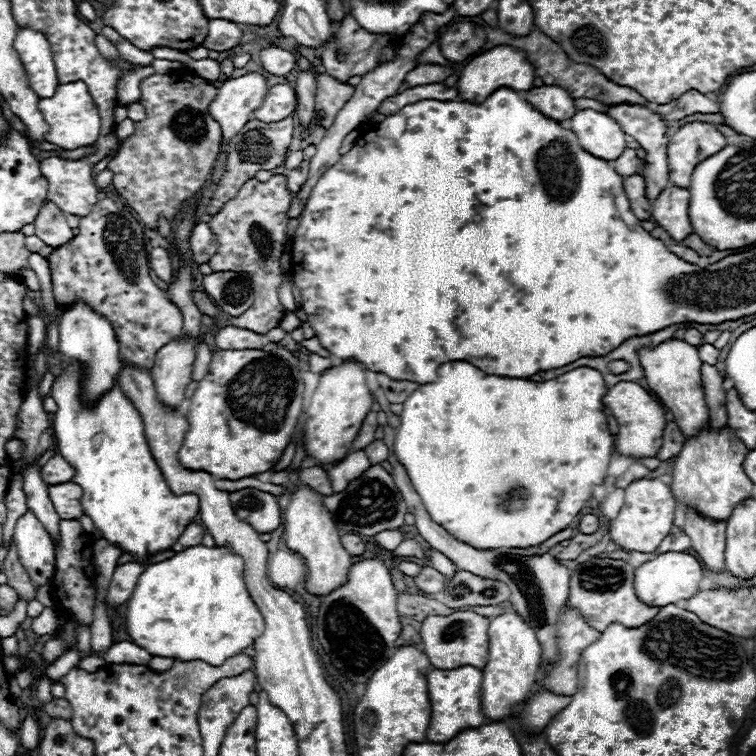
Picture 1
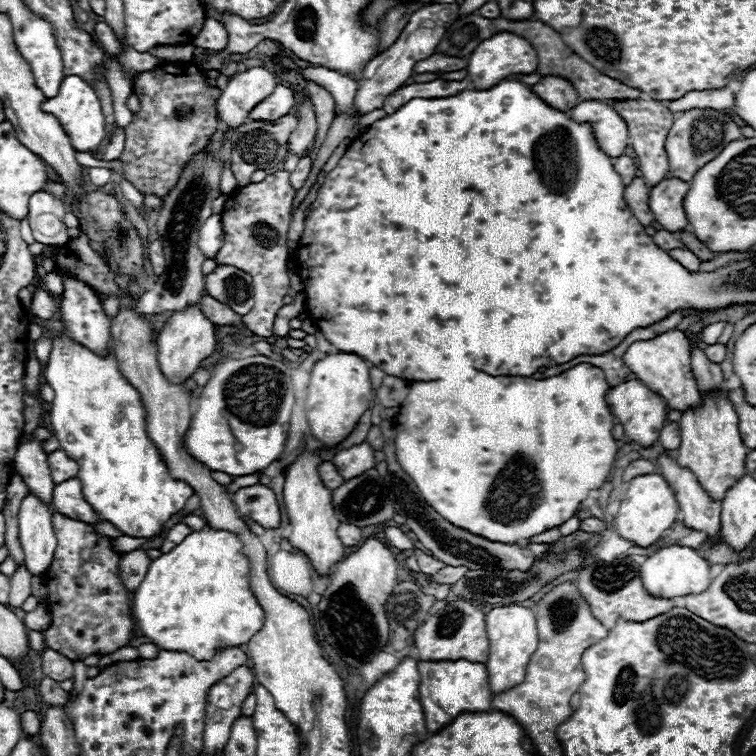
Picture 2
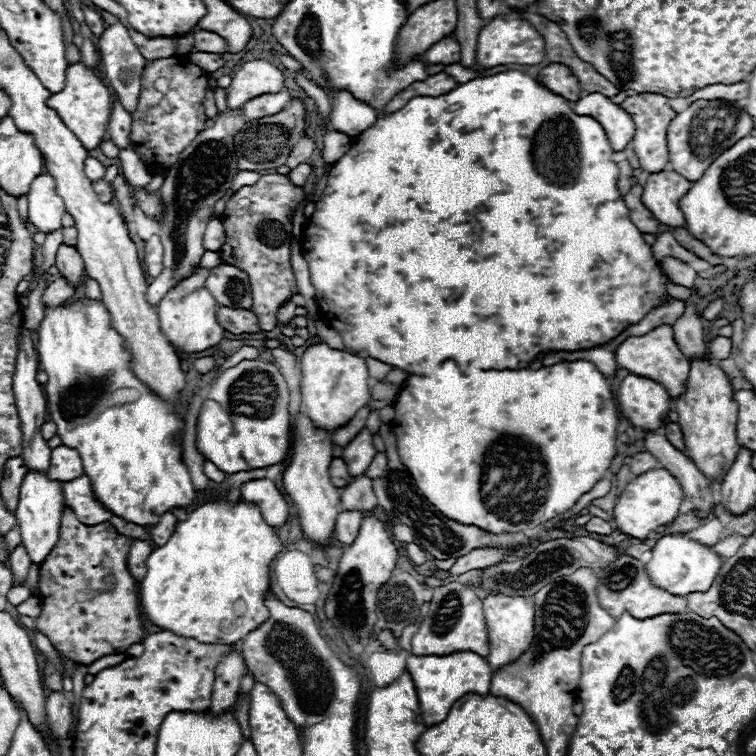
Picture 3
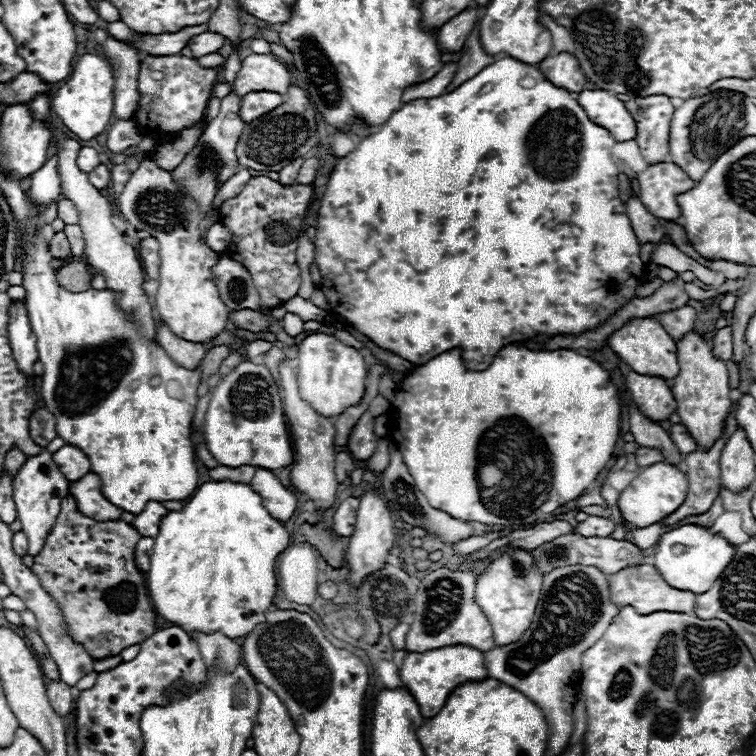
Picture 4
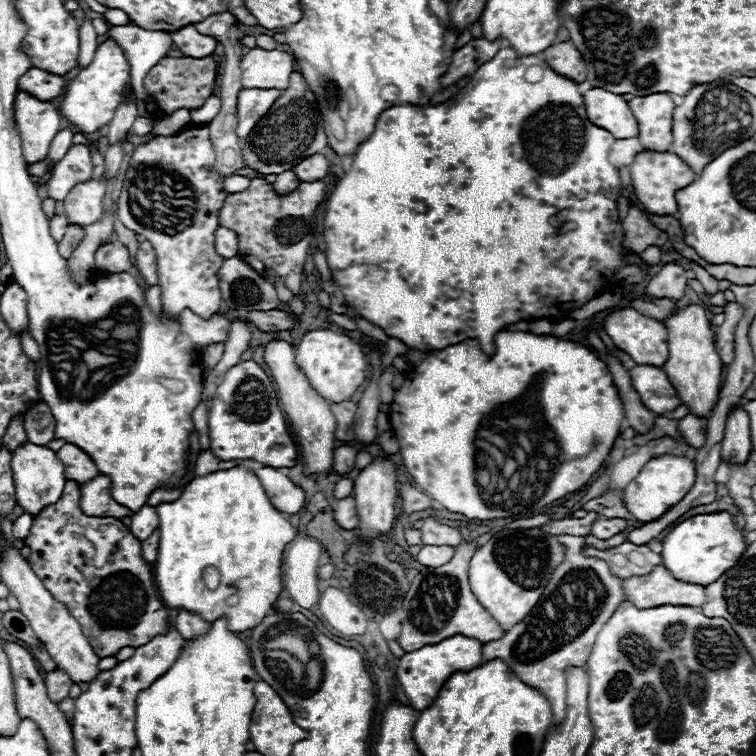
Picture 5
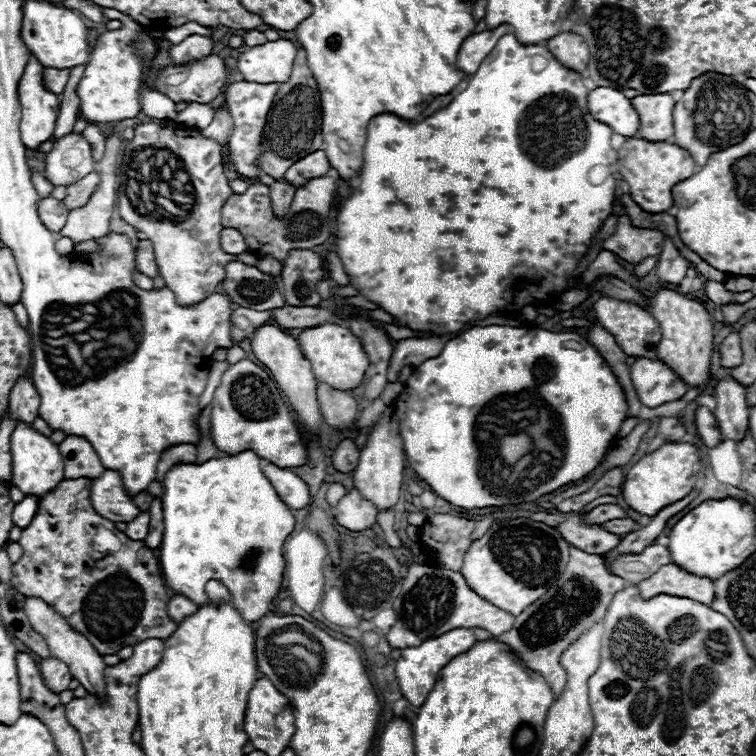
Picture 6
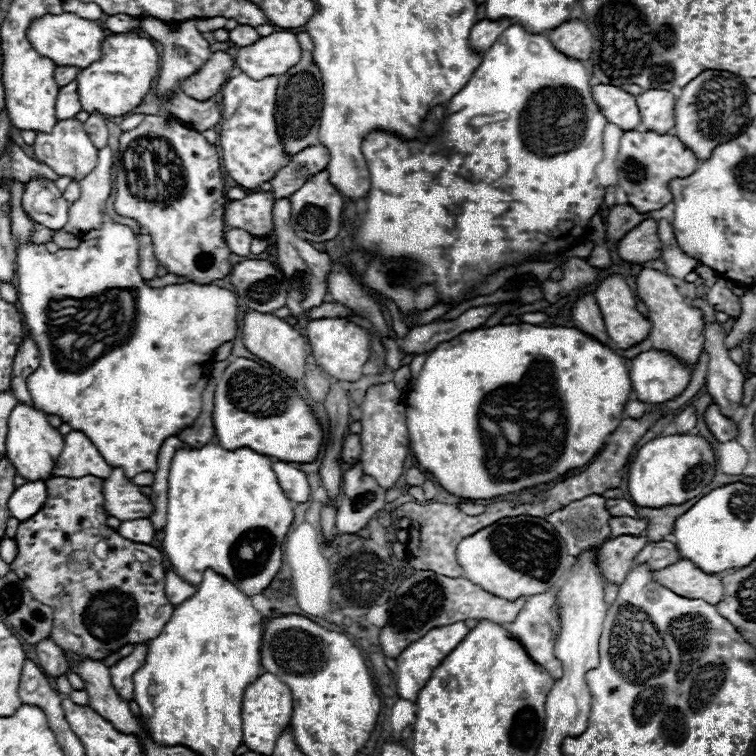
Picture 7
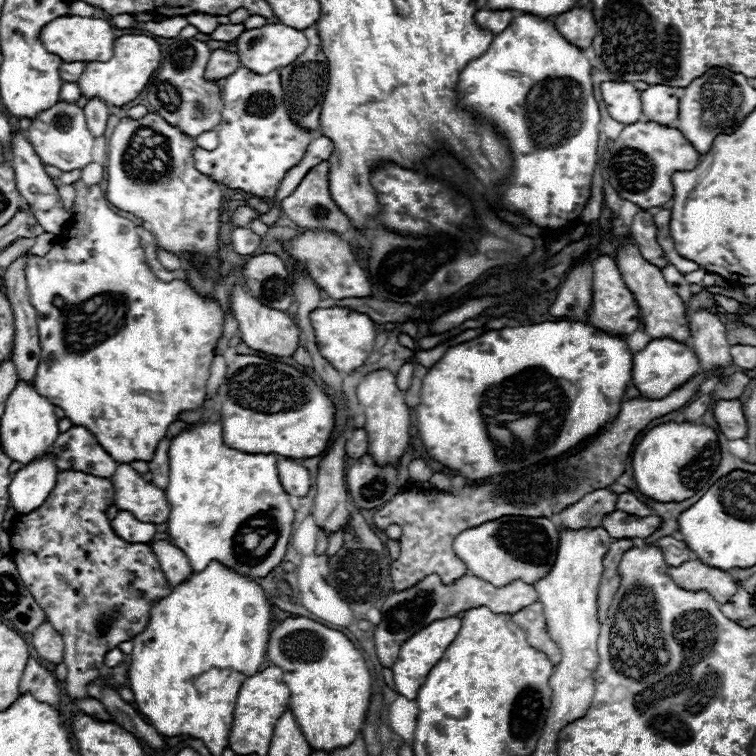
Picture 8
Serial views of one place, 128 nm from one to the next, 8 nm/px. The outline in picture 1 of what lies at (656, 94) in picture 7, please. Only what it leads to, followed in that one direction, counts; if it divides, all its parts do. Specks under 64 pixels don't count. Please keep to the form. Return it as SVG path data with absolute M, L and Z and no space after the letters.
M616 104L608 108L608 114L614 116L614 120L618 120L618 124L622 124L622 130L632 136L640 148L646 152L644 158L644 170L642 176L646 180L646 196L650 196L650 200L654 200L662 188L666 188L668 182L668 162L666 162L666 146L670 142L670 130L668 130L668 122L662 120L660 114L648 110L646 106L638 106L638 104Z

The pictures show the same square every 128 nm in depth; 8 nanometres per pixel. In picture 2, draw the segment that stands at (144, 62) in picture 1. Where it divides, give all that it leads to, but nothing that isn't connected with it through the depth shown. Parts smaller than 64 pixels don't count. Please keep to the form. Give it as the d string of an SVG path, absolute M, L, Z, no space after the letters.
M96 22L94 36L96 36L96 40L102 44L102 48L106 52L110 52L110 54L118 54L120 52L120 44L118 44L112 28L106 22Z

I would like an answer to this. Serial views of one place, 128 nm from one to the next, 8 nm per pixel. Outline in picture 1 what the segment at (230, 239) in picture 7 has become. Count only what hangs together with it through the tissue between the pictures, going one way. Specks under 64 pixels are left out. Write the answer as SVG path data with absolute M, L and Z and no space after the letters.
M200 222L192 236L190 236L190 248L192 248L192 258L196 264L204 264L208 262L216 252L218 252L218 240L212 234L210 226L206 222Z

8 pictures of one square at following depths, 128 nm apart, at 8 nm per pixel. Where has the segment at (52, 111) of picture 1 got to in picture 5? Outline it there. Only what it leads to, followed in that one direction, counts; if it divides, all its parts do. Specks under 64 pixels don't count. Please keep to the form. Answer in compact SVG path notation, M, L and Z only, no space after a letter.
M108 38L98 46L94 60L86 68L82 68L78 76L68 84L64 100L60 104L60 112L72 122L76 130L96 132L98 128L106 126L112 120L114 110L124 102L124 98L132 96L130 92L132 92L130 64L118 42Z

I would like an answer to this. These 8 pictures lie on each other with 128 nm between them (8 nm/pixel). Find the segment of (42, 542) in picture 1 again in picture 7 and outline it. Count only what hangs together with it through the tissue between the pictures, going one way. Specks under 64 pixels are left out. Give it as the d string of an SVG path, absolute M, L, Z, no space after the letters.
M18 402L10 412L6 434L6 454L12 460L18 474L22 474L26 480L50 478L58 452L62 452L62 434L48 424L48 414L34 406Z

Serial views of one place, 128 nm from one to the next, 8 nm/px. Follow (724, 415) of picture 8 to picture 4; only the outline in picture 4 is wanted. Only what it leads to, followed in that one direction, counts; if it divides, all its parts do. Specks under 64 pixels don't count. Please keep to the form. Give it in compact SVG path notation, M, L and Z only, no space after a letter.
M672 424L668 434L670 434L672 442L676 444L676 448L680 452L684 452L684 454L690 454L690 452L694 452L698 448L696 440L690 436L690 432L688 432L688 428L684 424Z

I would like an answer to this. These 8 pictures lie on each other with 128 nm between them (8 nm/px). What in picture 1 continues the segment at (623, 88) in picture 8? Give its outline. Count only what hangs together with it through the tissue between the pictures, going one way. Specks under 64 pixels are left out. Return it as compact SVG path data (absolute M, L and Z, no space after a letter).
M578 110L572 118L562 121L563 128L572 130L586 152L604 160L616 160L624 148L624 132L620 124L598 110Z

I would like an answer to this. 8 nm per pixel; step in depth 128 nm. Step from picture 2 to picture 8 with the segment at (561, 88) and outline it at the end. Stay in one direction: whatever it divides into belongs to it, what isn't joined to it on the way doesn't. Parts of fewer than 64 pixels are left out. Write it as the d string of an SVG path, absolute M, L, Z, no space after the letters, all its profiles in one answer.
M572 8L554 18L554 26L562 36L580 48L588 48L596 34L596 20L588 8Z

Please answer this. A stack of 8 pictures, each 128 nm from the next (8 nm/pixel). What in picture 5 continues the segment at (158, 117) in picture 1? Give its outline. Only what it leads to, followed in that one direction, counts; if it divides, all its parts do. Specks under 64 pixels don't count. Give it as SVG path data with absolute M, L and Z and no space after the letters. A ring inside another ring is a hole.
M212 56L206 58L162 58L148 74L144 80L146 92L156 100L158 108L162 114L172 114L172 110L178 108L200 108L216 90L218 86L218 72L214 70L214 60ZM200 68L208 68L202 72Z

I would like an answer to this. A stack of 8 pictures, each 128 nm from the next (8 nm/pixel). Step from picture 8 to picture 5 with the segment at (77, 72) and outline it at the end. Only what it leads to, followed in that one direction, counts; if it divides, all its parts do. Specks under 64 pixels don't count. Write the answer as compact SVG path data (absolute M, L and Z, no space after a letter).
M30 68L30 72L26 72L26 76L22 76L18 86L20 86L20 90L26 90L40 100L52 100L62 94L66 82L62 76L50 74L40 68Z

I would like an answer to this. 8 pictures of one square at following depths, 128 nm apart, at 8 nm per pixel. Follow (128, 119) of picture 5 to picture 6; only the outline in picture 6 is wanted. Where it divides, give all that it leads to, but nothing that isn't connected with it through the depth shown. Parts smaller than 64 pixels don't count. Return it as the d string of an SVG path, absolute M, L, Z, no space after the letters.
M110 136L106 140L106 152L102 156L102 160L96 164L96 172L100 174L100 184L96 186L94 194L88 198L88 202L82 208L74 208L68 212L68 222L66 226L58 232L58 236L68 236L74 242L82 242L82 240L94 240L100 236L106 236L106 232L110 232L108 224L110 224L110 214L114 210L116 198L118 198L118 190L116 190L116 166L118 166L118 150L120 150L120 140L118 136Z

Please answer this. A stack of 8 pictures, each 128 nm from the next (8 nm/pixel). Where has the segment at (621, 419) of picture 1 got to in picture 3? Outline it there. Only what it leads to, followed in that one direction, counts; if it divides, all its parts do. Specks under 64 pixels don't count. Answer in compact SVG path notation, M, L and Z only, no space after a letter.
M628 374L618 392L618 404L622 406L624 418L634 420L638 428L658 430L662 426L662 418L670 408L670 394L666 388L650 378Z

